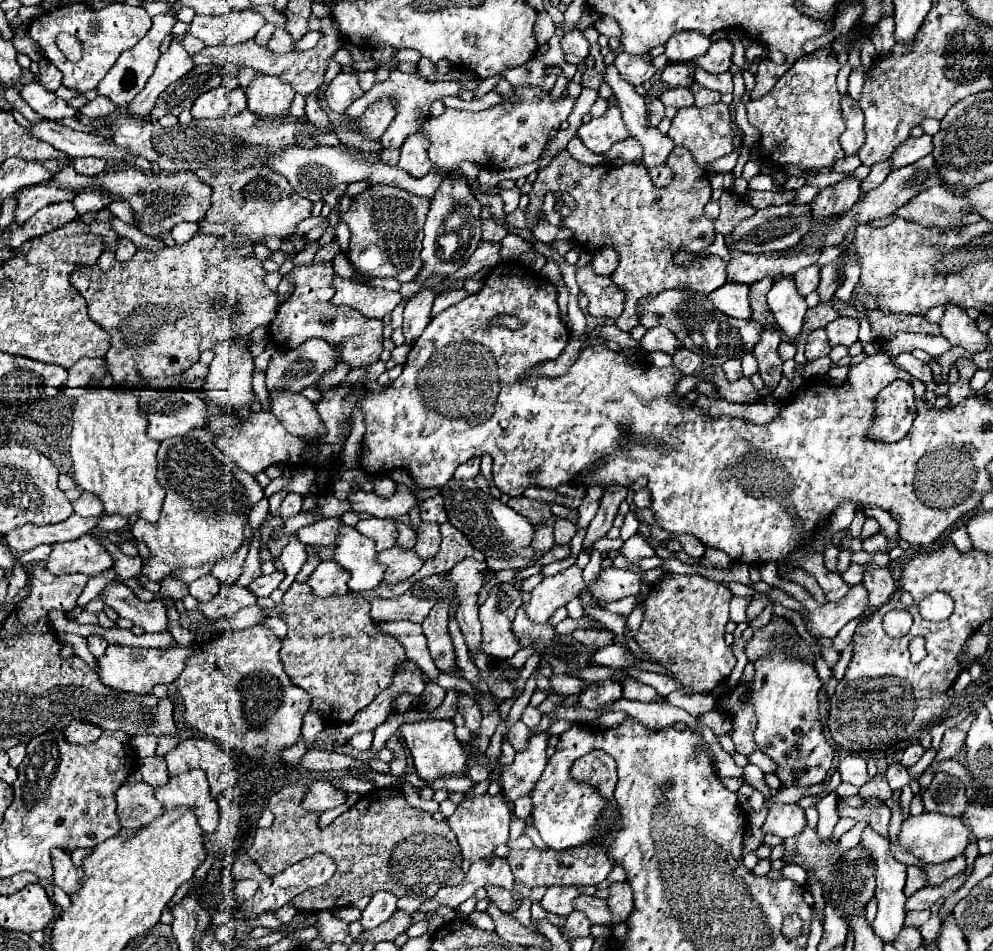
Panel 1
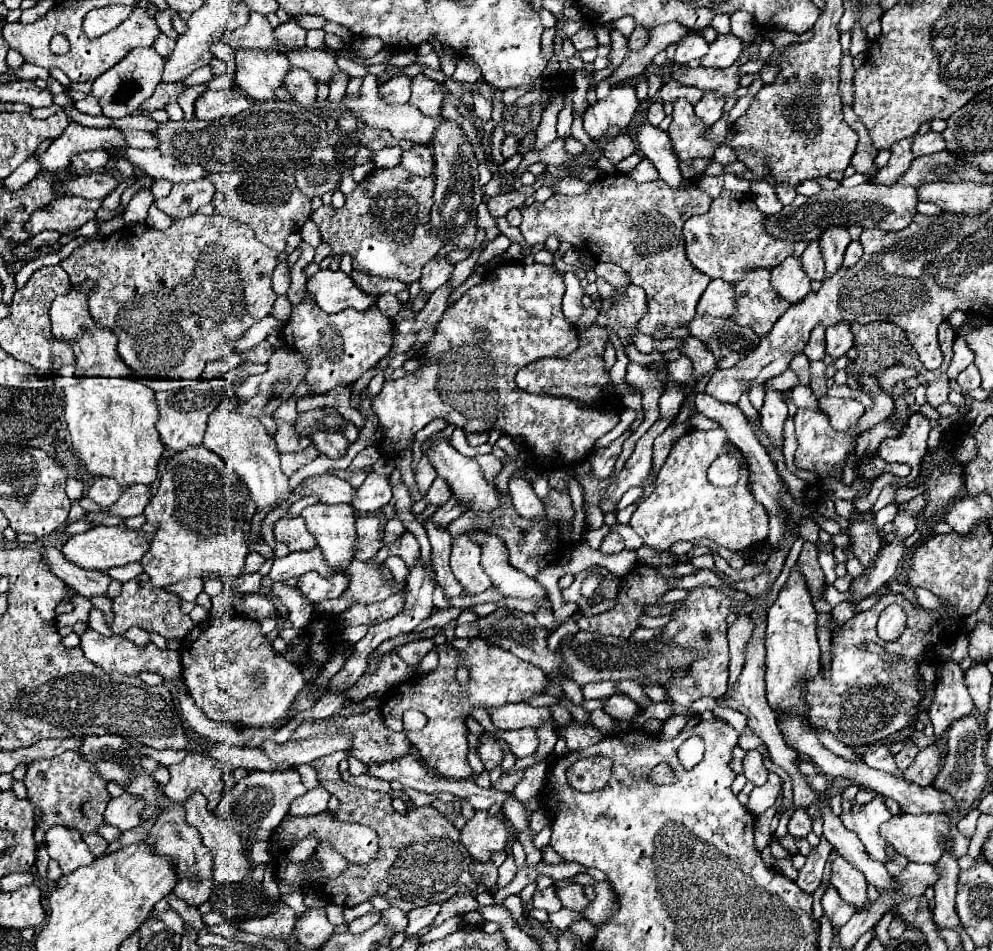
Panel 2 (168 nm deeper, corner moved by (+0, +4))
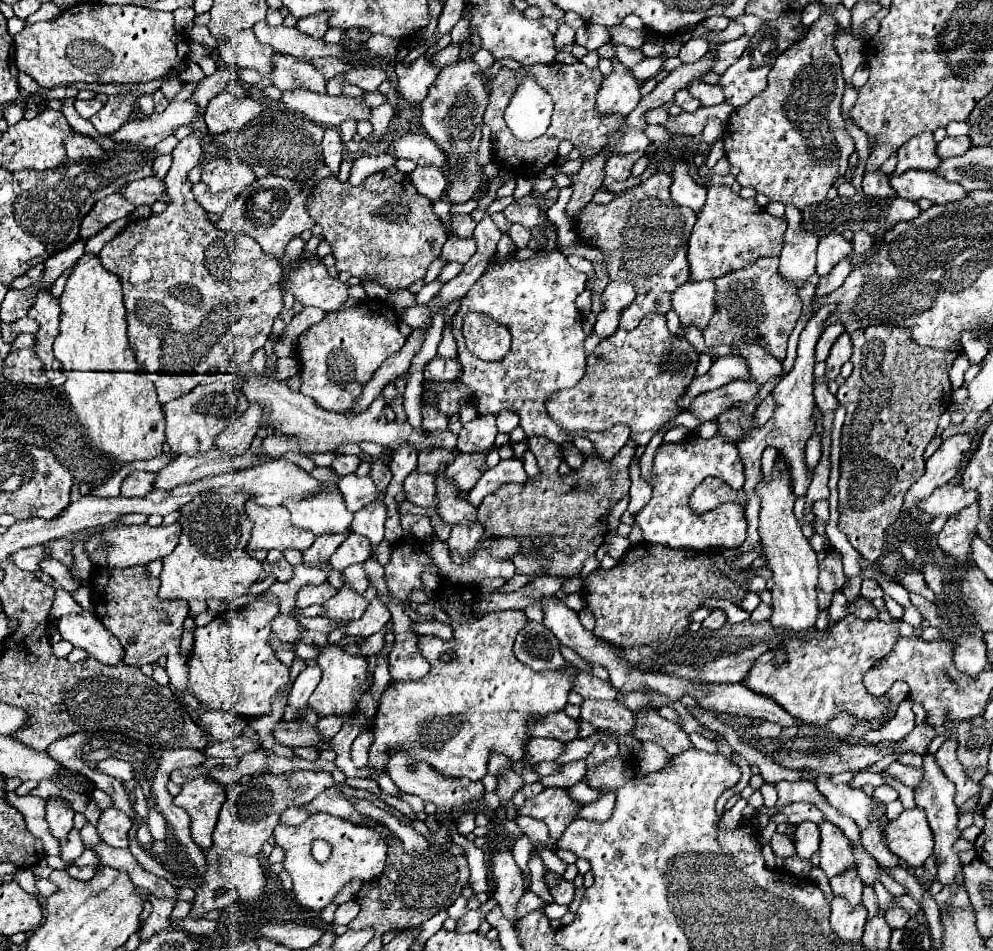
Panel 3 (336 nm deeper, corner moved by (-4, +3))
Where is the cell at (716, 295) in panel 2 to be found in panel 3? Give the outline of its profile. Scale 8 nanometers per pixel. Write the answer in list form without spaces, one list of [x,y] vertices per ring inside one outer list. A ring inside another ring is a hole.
[[[690,281],[690,283],[684,283],[682,287],[678,287],[678,291],[674,291],[672,295],[672,311],[680,317],[680,323],[690,327],[698,327],[698,329],[704,329],[706,323],[710,321],[710,317],[714,315],[714,281]]]

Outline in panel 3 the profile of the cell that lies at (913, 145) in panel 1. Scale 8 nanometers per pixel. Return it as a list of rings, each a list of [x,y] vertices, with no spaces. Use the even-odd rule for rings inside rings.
[[[946,137],[944,141],[938,143],[938,157],[946,159],[946,157],[958,157],[964,155],[968,149],[972,149],[972,141],[970,137]]]

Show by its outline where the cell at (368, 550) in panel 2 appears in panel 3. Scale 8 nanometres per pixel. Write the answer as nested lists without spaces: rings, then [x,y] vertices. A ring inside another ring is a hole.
[[[350,533],[348,539],[330,557],[330,565],[338,571],[344,571],[354,563],[364,563],[370,555],[372,555],[370,541],[358,533]]]

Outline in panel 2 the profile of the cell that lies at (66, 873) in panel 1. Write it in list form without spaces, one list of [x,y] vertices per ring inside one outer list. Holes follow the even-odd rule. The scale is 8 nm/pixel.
[[[54,826],[46,832],[46,850],[50,858],[60,864],[64,874],[70,874],[80,866],[88,866],[96,858],[84,844],[82,834],[64,826]]]

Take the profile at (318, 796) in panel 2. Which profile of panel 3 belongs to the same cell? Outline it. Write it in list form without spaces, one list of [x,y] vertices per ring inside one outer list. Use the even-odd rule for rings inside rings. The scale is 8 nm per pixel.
[[[290,807],[290,809],[286,809],[286,811],[282,813],[280,823],[282,823],[282,825],[300,825],[300,823],[304,823],[306,819],[308,819],[308,813],[306,813],[306,811],[302,811],[300,807]]]

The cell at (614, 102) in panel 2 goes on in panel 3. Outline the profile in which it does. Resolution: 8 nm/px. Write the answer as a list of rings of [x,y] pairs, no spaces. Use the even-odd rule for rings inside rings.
[[[622,63],[614,65],[610,77],[602,81],[598,91],[598,111],[600,113],[618,113],[630,115],[630,111],[640,101],[640,83],[634,79],[630,69]]]

